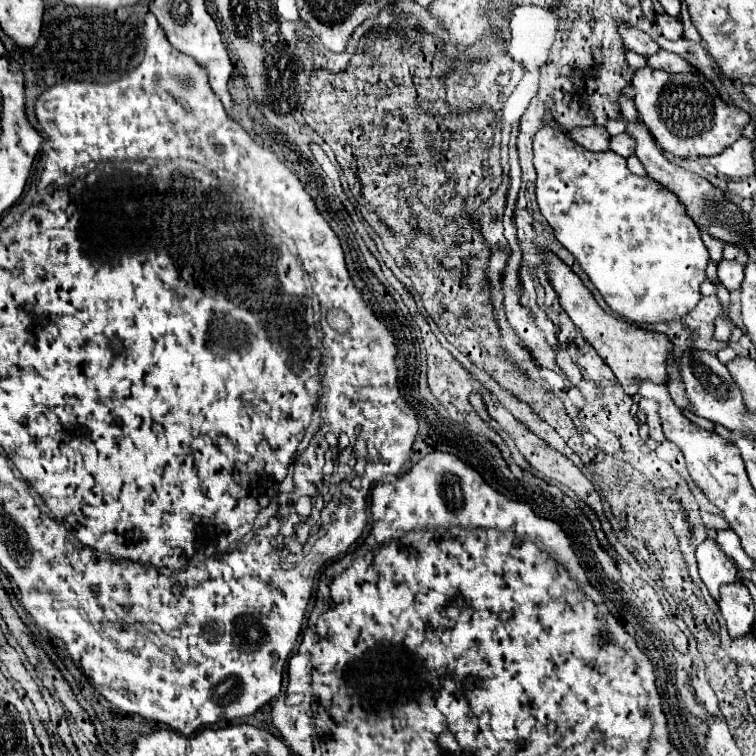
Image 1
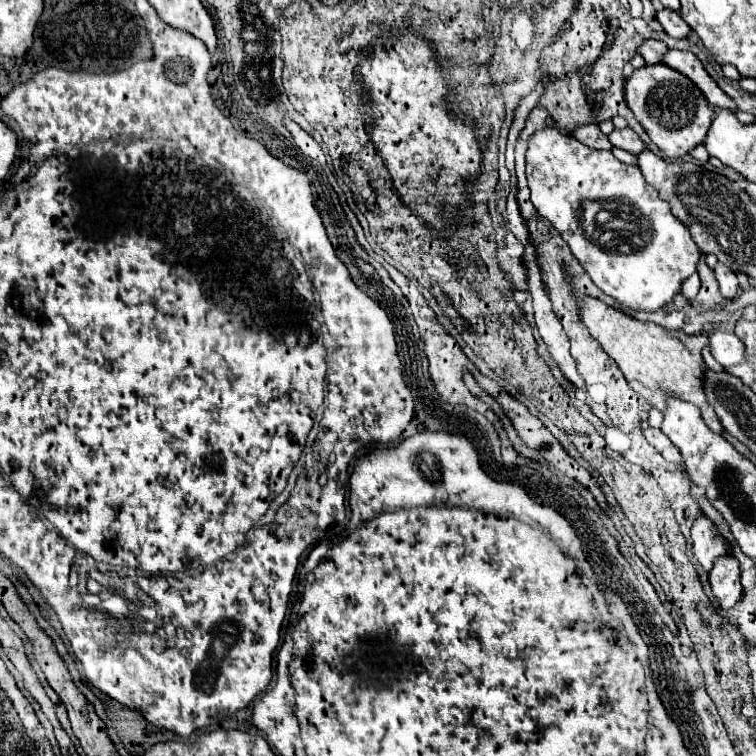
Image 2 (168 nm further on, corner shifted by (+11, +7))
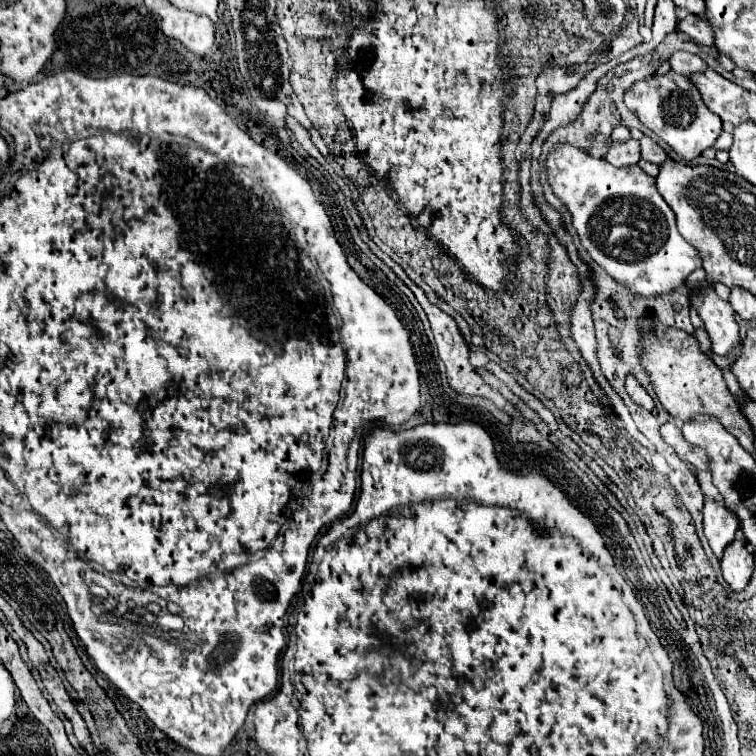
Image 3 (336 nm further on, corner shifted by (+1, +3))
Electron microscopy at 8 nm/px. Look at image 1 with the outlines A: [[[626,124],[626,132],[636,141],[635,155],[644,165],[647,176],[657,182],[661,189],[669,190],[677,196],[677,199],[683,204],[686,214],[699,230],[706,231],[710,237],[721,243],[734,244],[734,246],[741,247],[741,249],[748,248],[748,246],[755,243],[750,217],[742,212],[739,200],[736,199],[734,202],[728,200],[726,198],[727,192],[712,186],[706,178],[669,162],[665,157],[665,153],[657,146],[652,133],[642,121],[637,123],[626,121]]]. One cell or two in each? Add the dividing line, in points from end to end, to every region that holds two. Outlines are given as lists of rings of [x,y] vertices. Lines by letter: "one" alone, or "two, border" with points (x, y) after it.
A: one

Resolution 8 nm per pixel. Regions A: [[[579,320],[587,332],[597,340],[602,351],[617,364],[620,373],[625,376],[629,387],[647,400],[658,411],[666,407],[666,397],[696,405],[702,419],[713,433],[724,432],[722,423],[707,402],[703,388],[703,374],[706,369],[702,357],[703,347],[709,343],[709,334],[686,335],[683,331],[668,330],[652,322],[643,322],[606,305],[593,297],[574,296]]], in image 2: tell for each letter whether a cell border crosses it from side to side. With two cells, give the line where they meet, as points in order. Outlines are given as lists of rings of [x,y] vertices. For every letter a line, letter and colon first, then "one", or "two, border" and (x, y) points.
A: one

